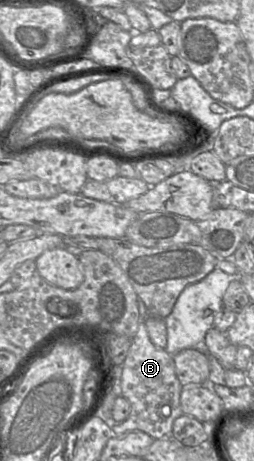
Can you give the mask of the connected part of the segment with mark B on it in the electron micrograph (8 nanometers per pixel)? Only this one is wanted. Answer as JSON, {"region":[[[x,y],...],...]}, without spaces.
{"region":[[[139,322],[138,330],[131,339],[130,348],[122,363],[121,395],[129,401],[130,413],[124,421],[112,426],[112,432],[113,435],[125,435],[140,430],[153,439],[173,438],[173,422],[183,414],[180,406],[183,386],[175,373],[173,355],[151,342],[144,322]]]}

